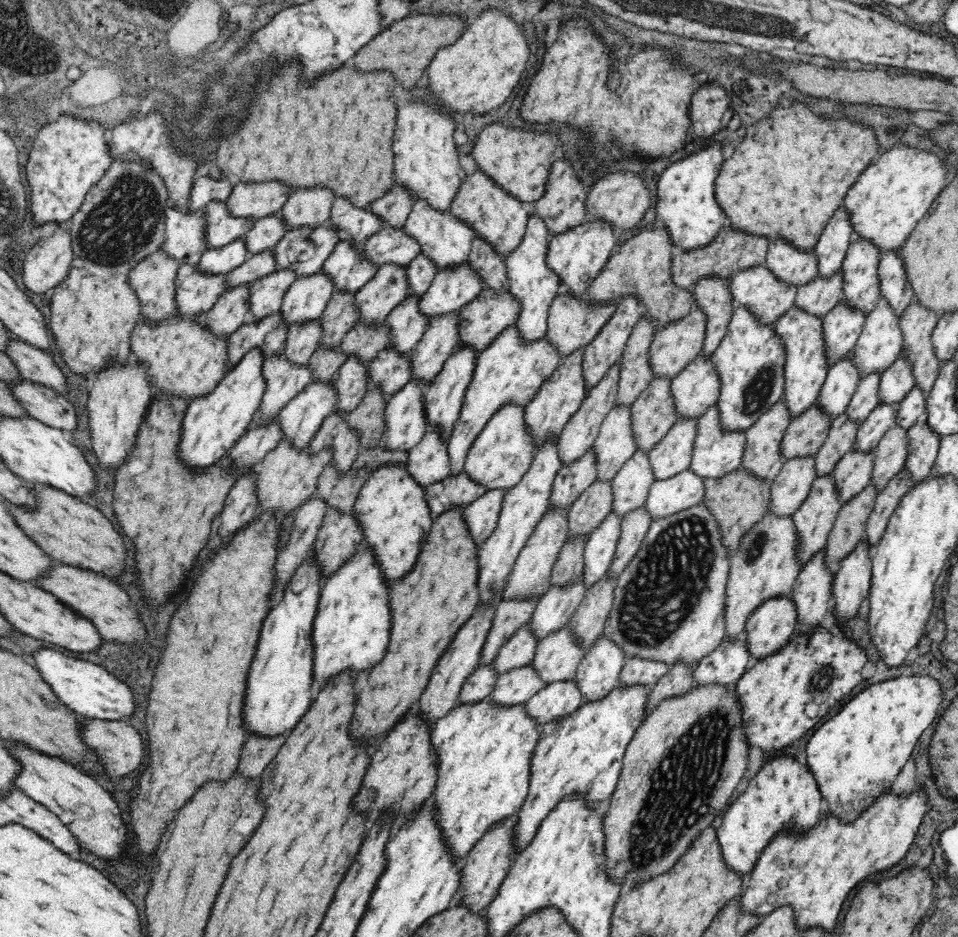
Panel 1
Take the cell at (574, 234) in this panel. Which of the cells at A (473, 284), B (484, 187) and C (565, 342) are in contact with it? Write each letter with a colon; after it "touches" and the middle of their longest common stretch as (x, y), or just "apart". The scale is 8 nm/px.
A: apart
B: apart
C: touches (572, 294)

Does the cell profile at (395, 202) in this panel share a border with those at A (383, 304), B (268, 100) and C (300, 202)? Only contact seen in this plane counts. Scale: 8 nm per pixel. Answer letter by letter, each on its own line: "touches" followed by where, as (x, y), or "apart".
A: apart
B: touches (381, 197)
C: apart

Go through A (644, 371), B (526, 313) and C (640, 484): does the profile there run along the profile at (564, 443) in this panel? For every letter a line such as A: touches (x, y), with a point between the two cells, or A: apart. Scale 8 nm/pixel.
A: touches (617, 384)
B: apart
C: apart

